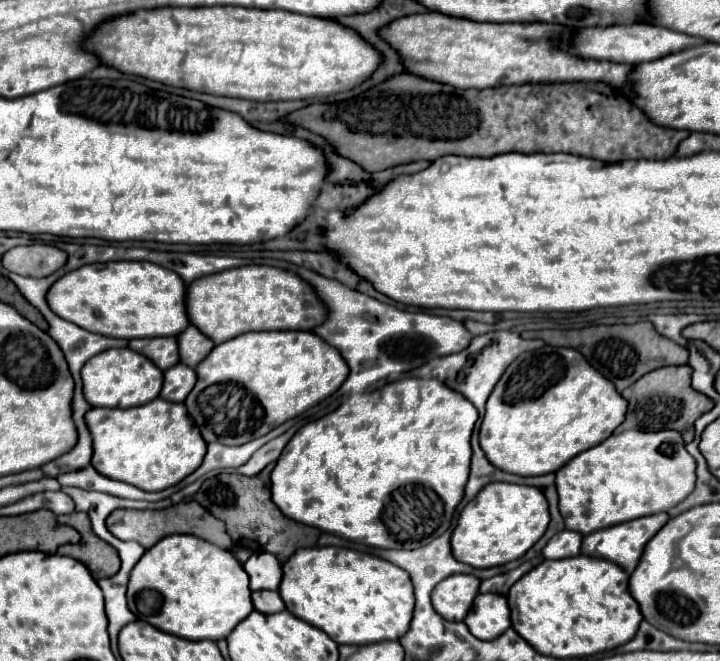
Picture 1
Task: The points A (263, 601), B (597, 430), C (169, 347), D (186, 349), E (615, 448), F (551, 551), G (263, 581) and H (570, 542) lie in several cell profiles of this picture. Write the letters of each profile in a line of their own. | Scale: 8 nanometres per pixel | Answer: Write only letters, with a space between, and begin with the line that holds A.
A
B
C
D
E
F H
G

